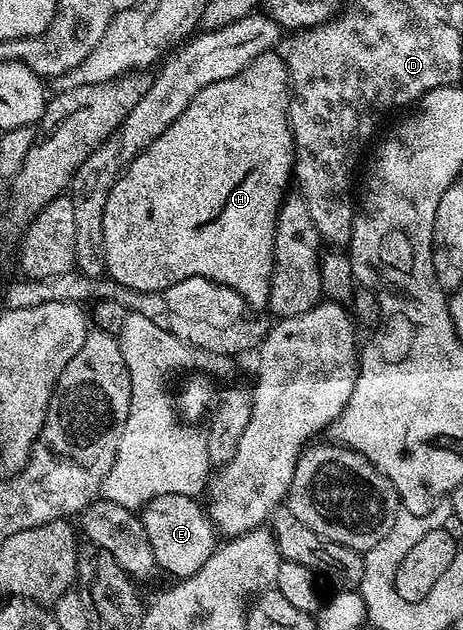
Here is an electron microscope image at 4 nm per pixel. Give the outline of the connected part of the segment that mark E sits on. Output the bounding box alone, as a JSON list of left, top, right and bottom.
[139,494,219,580]

